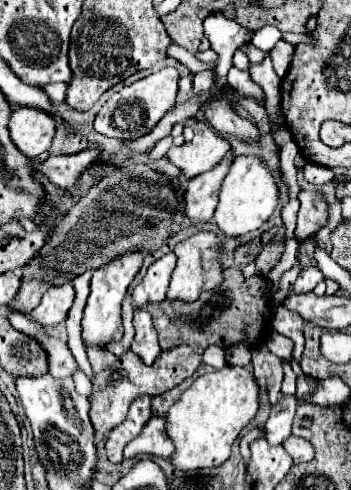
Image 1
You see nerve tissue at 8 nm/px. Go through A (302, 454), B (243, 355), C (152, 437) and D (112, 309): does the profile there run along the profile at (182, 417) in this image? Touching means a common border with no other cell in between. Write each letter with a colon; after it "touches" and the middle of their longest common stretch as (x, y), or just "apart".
A: apart
B: touches (238, 365)
C: touches (169, 437)
D: apart

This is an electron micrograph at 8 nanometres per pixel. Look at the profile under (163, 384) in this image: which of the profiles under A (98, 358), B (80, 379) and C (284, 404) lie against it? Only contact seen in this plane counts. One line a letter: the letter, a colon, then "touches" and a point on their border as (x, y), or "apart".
A: touches (108, 367)
B: touches (92, 389)
C: apart

